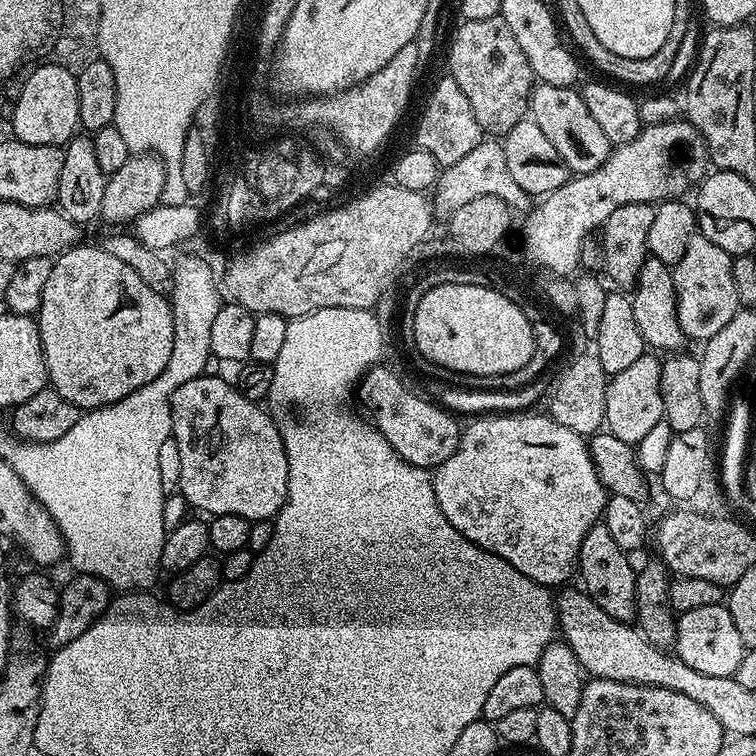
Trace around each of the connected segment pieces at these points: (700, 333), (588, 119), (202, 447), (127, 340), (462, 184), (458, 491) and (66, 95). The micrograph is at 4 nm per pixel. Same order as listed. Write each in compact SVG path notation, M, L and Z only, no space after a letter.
M697 234L690 238L686 254L672 268L674 290L676 291L676 309L678 322L689 341L703 342L714 338L730 318L739 312L742 305L738 298L738 286L734 286L734 257L716 246L704 235Z
M537 83L528 101L528 110L531 120L540 127L542 134L546 134L546 138L550 138L554 150L562 154L562 162L566 162L569 173L593 172L606 162L614 146L606 134L602 134L598 122L594 122L594 114L586 110L583 95L576 88Z
M205 374L183 384L172 396L172 440L180 463L180 492L198 511L208 512L209 517L238 514L253 522L272 520L288 501L284 439L275 419L257 401L241 394L235 383L227 384L220 376Z
M96 246L96 248L82 247L72 247L55 257L53 264L56 265L50 268L44 278L38 323L40 337L42 338L44 361L48 371L48 384L55 392L62 394L62 398L66 398L66 402L74 402L74 406L81 410L91 410L105 408L107 404L113 404L130 394L134 394L134 390L142 390L142 386L154 382L154 378L158 378L158 374L162 374L162 370L166 370L166 362L170 362L170 350L174 346L174 318L172 317L172 306L169 297L163 291L154 289L144 282L126 262L114 258L113 254L108 254L103 246Z
M485 138L478 146L474 146L474 150L470 150L470 154L466 154L458 162L447 165L441 171L430 199L433 213L437 217L450 218L454 210L466 206L466 202L471 202L474 198L493 196L505 202L512 202L515 196L520 195L521 190L514 178L510 178L510 169L506 166L503 143L496 138Z
M488 414L483 418L473 419L476 421L469 428L467 425L461 431L460 442L454 450L454 454L434 469L432 476L434 494L438 498L438 506L442 510L442 514L446 514L450 526L454 526L454 530L461 532L467 540L474 542L480 548L485 548L490 554L510 562L510 566L514 566L514 570L526 574L526 578L530 578L534 582L545 586L553 586L552 584L564 586L571 581L568 580L571 576L573 579L574 573L577 571L582 540L586 538L586 534L590 534L593 526L601 523L609 493L606 491L599 473L596 472L595 463L589 452L589 441L585 437L579 436L574 430L566 430L566 426L554 422L547 414L528 415L532 414Z
M51 62L33 67L27 79L24 96L21 96L20 108L17 108L16 124L10 130L11 135L27 144L63 146L77 135L79 128L76 72Z

